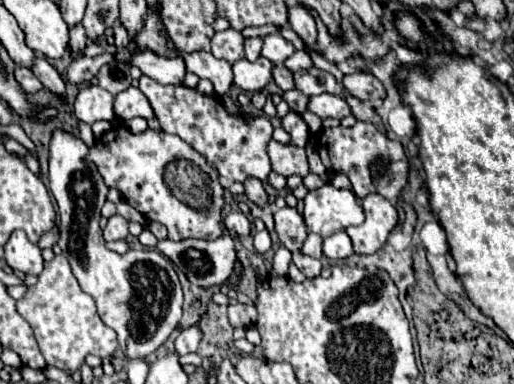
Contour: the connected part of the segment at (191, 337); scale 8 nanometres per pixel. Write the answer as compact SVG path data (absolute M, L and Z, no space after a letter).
M193 324L189 328L183 328L181 334L175 340L175 352L179 356L189 354L189 352L197 352L197 346L199 346L201 338L203 338L203 332L201 332L201 326L199 324Z

